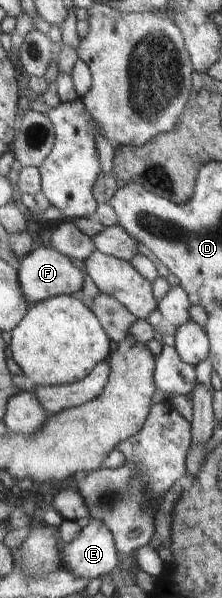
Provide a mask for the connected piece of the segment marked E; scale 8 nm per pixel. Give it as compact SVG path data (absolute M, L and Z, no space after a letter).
M94 518L83 529L81 537L65 545L65 549L63 549L63 568L75 573L77 577L85 577L91 581L111 575L119 567L119 563L122 562L120 560L124 560L124 556L118 549L117 539L115 539L113 531L107 527L107 523Z

